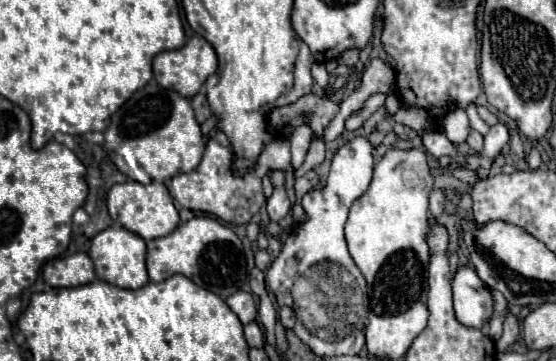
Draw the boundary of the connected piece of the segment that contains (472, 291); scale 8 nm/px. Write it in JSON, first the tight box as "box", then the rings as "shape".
{"box":[453,268,493,328],"shape":[[[459,268],[453,278],[455,318],[467,328],[481,328],[493,316],[493,298],[487,284],[471,268]]]}

